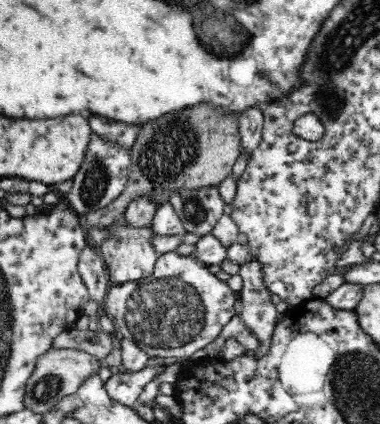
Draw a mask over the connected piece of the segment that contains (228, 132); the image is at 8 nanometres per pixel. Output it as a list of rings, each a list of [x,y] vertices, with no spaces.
[[[203,101],[180,111],[164,114],[156,120],[147,121],[140,127],[138,137],[130,148],[131,166],[125,190],[111,204],[89,211],[82,216],[83,227],[86,230],[91,230],[91,228],[103,228],[103,226],[110,225],[117,217],[124,214],[128,204],[138,196],[149,197],[149,199],[157,201],[157,206],[161,206],[163,203],[169,202],[170,196],[176,195],[183,189],[218,186],[226,176],[231,175],[233,164],[241,154],[238,117],[235,113],[227,113],[227,111],[217,109],[215,105]]]

